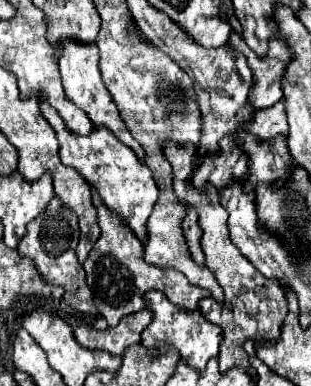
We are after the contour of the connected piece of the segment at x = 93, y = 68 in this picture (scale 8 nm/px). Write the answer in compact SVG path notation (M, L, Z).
M63 39L61 43L63 43L63 53L59 57L59 69L61 69L63 89L65 89L67 99L73 101L79 109L83 109L95 125L107 127L121 143L125 143L127 147L131 147L137 153L139 161L143 161L143 147L139 147L139 143L135 139L131 139L131 133L127 131L127 127L123 127L123 121L119 119L119 111L117 111L115 103L111 103L111 95L107 95L107 89L103 87L103 81L99 75L99 51L97 51L97 47L91 43L75 41L75 39Z

